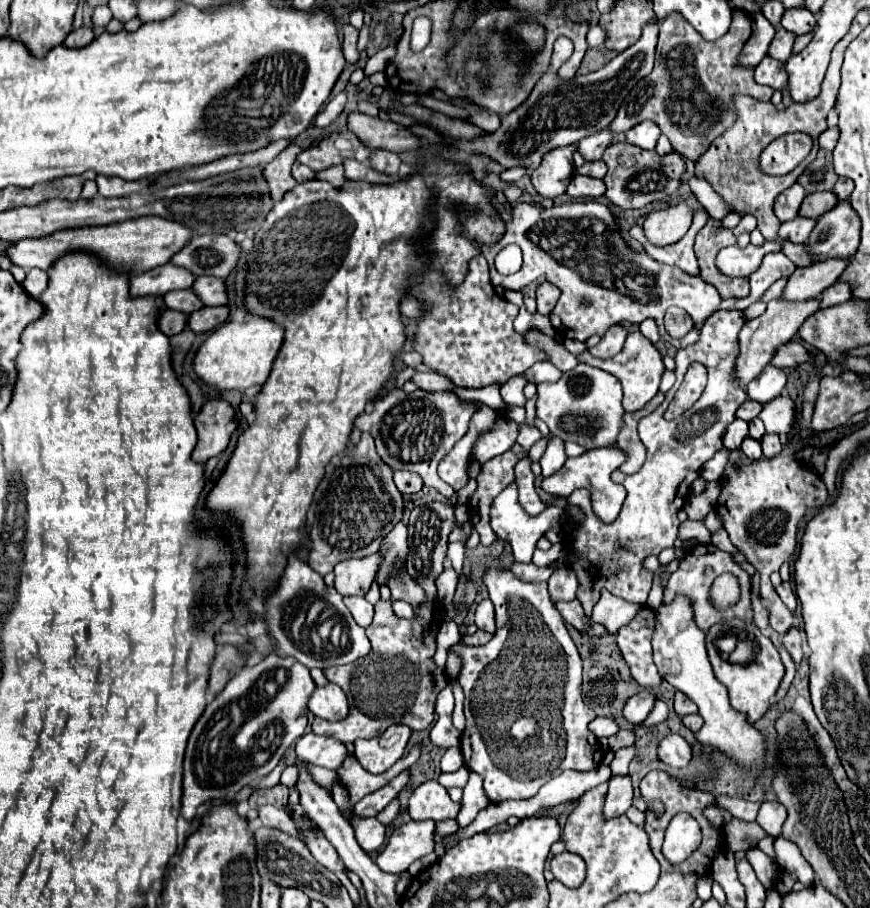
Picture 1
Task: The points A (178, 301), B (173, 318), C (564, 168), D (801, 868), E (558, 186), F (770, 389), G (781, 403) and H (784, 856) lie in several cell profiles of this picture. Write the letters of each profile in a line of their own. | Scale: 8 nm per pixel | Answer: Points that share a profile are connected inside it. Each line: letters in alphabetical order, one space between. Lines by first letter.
A
B
C E
D H
F
G

